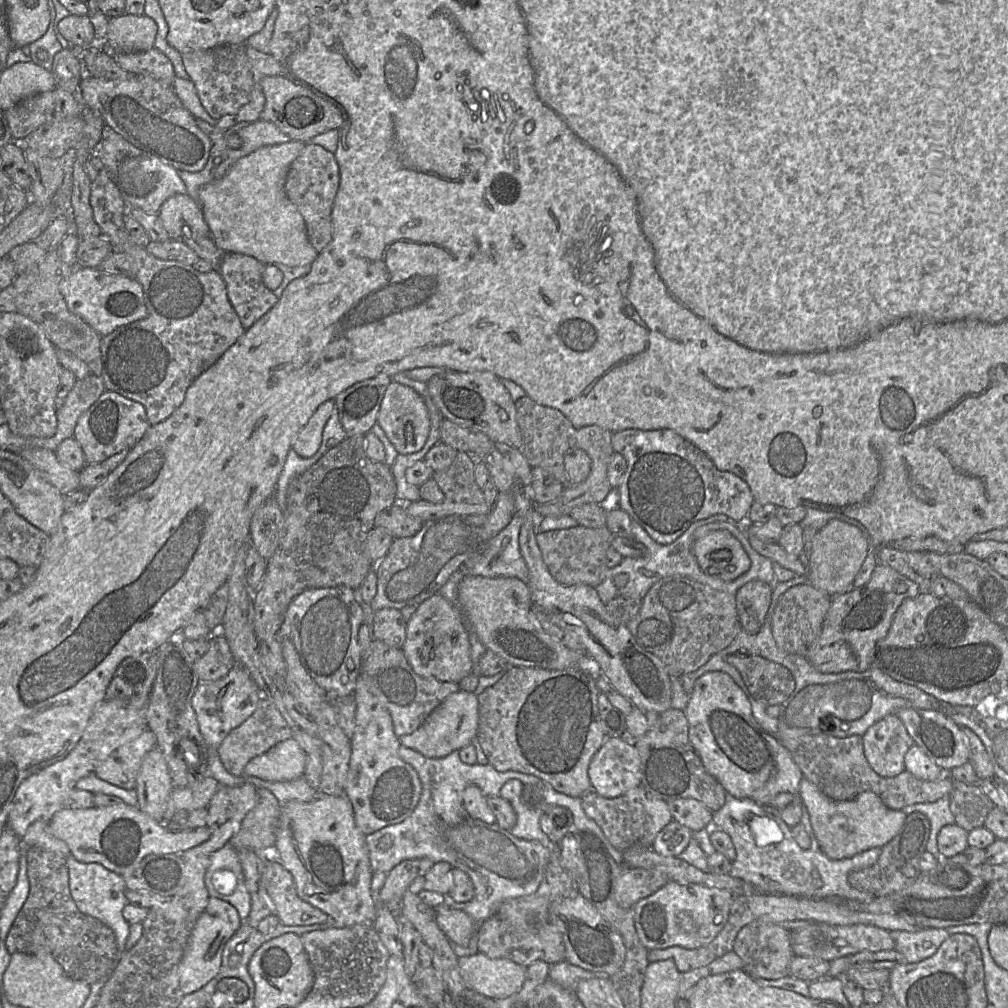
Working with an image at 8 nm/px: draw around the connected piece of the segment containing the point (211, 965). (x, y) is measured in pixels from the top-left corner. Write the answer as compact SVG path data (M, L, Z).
M209 897L206 908L191 931L179 963L180 988L185 995L201 989L218 974L224 946L239 929L241 923L239 913L232 904L219 898Z

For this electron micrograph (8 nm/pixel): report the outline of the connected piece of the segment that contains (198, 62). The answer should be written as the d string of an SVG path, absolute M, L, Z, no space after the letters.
M246 43L221 44L182 53L185 71L194 83L202 106L214 120L237 113L251 99L254 82L245 45Z

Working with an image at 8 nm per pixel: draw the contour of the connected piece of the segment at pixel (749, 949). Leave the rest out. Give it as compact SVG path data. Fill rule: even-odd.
M754 921L743 927L733 945L733 951L744 962L744 970L754 979L776 980L789 975L789 964L795 956L789 931L776 924Z

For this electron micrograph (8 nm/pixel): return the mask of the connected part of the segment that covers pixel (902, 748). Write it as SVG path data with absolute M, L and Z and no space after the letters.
M896 713L872 725L861 737L864 755L877 774L894 777L905 770L904 757L914 741Z

